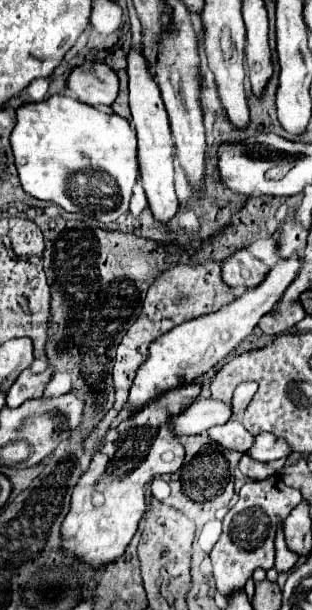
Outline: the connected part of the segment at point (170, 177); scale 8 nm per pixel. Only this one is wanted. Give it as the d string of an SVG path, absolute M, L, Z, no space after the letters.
M138 45L130 47L126 57L128 61L128 85L130 85L130 109L132 109L132 125L138 133L138 163L142 167L142 187L148 195L148 205L158 221L168 221L178 211L178 197L174 191L174 165L172 165L172 147L174 137L168 125L168 113L164 109L164 101L160 97L160 89L154 79L150 79L150 71L146 71L146 59L142 59L142 51L138 53Z

